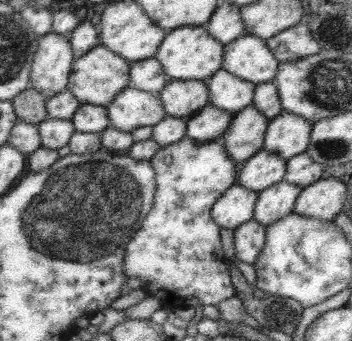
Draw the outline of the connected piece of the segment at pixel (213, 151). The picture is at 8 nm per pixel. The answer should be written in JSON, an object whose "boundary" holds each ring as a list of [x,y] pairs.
{"boundary":[[[185,136],[161,147],[152,159],[156,176],[156,195],[152,212],[144,218],[140,231],[136,231],[134,241],[126,245],[124,269],[130,278],[138,278],[141,288],[150,297],[160,300],[164,309],[171,312],[177,308],[197,305],[215,305],[236,295],[236,288],[231,280],[231,267],[223,252],[221,227],[212,218],[212,207],[229,187],[237,183],[236,162],[227,152],[221,140],[196,141]]]}

